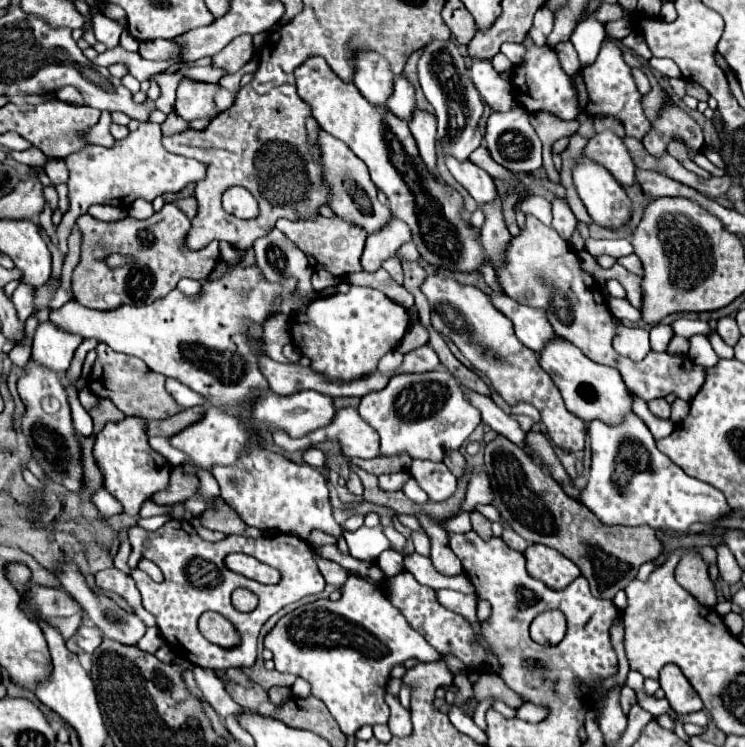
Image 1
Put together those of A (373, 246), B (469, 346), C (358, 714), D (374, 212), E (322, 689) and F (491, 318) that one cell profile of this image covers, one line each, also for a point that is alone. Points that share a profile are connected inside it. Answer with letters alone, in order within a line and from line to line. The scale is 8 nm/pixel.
A
B F
C E
D

